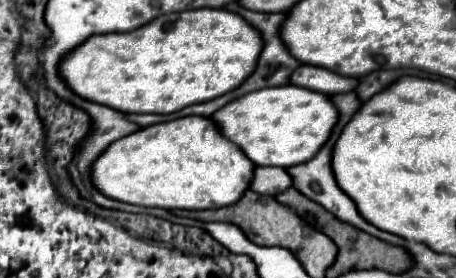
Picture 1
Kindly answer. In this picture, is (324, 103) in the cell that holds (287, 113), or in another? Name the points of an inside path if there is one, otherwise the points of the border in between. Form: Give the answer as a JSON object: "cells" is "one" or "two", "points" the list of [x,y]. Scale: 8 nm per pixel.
{"cells":"one","points":[[323,104]]}

